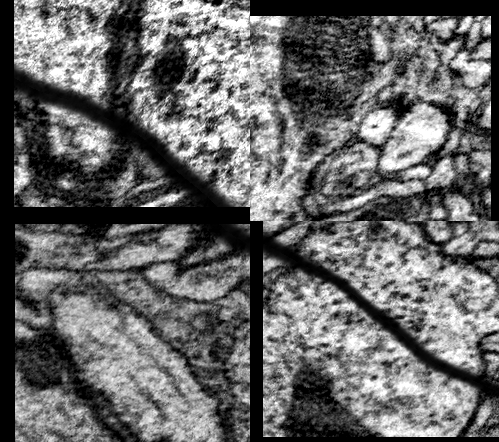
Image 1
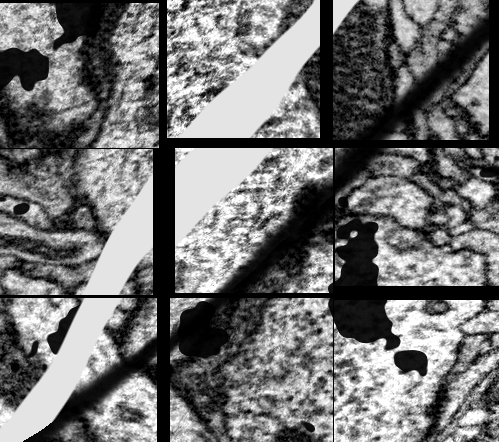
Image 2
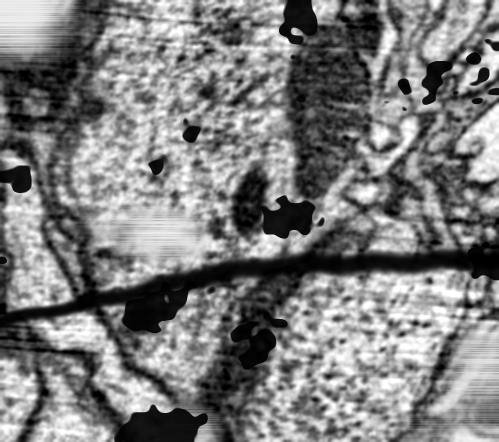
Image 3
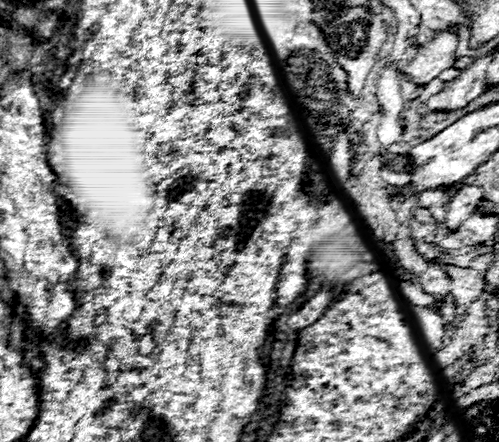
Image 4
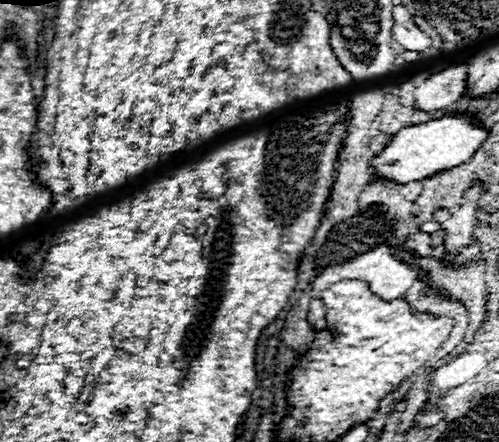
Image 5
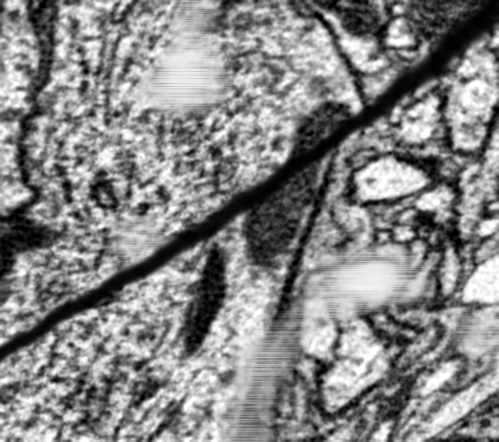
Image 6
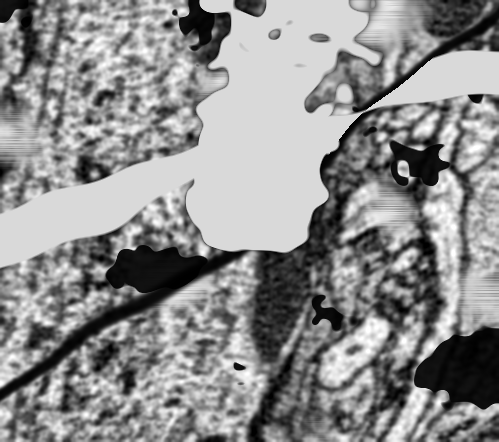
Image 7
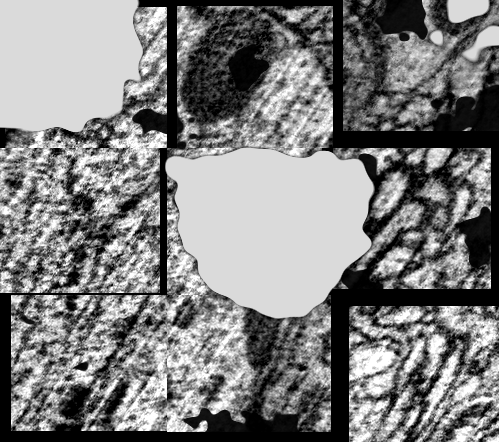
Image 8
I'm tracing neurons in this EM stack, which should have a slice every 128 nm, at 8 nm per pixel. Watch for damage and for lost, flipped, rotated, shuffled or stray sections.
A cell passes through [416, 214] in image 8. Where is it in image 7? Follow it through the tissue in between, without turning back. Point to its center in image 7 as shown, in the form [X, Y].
[407, 233]

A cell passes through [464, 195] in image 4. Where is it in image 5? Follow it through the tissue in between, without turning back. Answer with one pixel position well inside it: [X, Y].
[460, 229]

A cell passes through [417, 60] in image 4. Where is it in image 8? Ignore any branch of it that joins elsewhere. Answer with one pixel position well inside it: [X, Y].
[421, 110]

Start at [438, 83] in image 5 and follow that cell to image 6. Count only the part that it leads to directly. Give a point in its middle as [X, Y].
[420, 124]

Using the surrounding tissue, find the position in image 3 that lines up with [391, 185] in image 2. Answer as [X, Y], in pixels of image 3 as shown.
[397, 228]

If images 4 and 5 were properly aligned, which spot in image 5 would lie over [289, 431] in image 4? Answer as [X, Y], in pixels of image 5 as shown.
[271, 425]

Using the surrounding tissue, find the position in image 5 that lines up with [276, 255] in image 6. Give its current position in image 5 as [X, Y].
[284, 259]

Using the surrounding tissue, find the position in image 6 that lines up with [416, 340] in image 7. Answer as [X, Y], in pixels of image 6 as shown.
[408, 320]

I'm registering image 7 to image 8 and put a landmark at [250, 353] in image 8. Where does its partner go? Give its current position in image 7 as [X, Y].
[251, 372]

